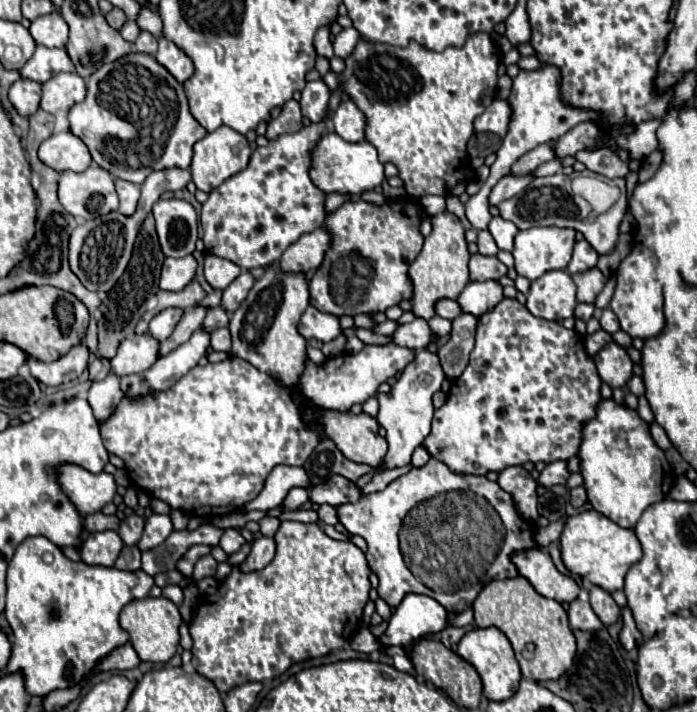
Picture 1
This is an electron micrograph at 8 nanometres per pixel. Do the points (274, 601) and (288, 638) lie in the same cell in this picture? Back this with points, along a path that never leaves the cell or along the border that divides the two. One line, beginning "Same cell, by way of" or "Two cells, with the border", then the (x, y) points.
Same cell, by way of (281, 619)

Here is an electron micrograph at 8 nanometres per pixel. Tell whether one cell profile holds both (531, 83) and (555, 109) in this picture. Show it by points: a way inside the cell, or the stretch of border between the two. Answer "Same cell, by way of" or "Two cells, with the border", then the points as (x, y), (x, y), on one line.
Same cell, by way of (537, 104)

